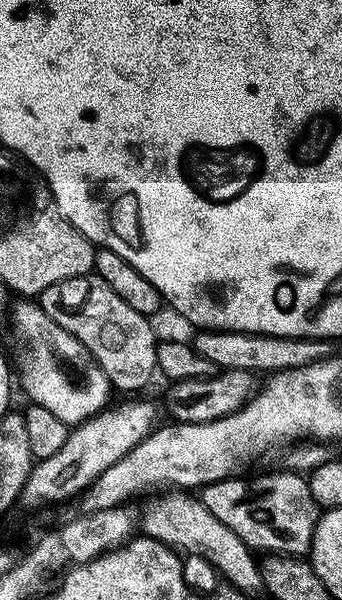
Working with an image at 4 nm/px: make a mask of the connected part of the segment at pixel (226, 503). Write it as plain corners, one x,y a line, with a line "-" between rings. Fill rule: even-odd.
287,469
272,471
257,479
244,478
223,479
221,483
212,483
203,488
202,502
206,509
210,509
210,513
214,513
214,517
226,525
226,529
238,533
238,537
253,553
263,553
268,557
311,556
322,509
318,501
314,501
308,479
303,474

